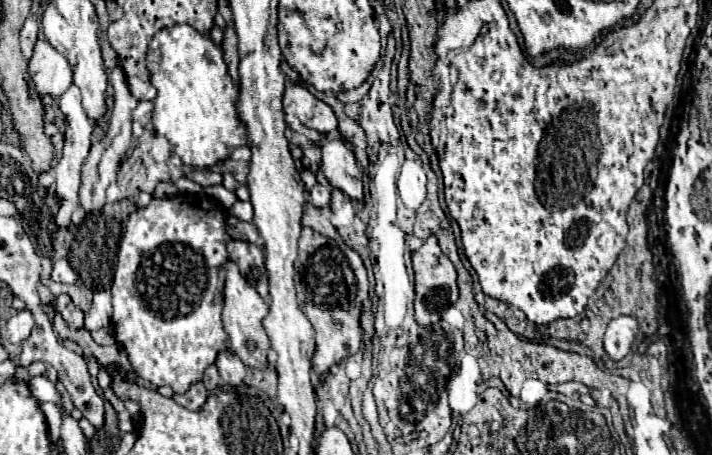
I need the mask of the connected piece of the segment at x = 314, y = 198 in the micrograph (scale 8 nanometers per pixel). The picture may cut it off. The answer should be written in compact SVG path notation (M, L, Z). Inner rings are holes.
M316 184L309 192L309 198L310 203L315 207L328 207L330 205L331 192L321 184Z

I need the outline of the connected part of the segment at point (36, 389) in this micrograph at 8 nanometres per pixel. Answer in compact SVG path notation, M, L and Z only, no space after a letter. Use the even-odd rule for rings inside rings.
M45 376L31 378L29 390L31 390L31 394L33 394L39 402L55 402L55 404L59 406L59 394L57 394L57 390L55 390L55 382L47 380Z

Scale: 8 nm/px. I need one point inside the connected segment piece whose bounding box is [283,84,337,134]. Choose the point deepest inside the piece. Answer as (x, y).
(315, 114)

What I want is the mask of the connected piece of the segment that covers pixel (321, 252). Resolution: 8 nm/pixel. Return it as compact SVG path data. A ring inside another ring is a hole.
M303 228L299 238L299 256L295 262L295 272L299 282L297 298L303 314L315 328L315 356L313 356L313 370L317 374L325 374L333 364L341 362L345 356L351 356L361 346L361 304L367 298L369 282L367 270L351 248L339 244L337 240L329 240L327 236Z

